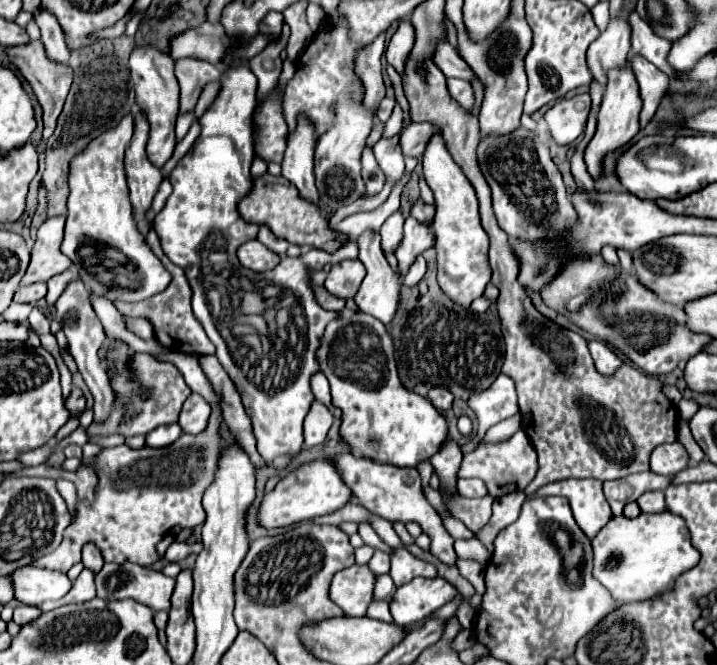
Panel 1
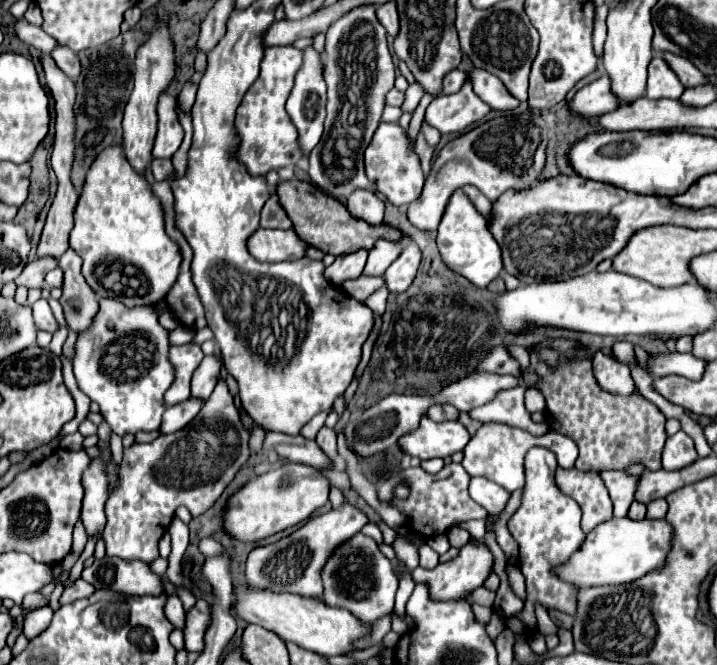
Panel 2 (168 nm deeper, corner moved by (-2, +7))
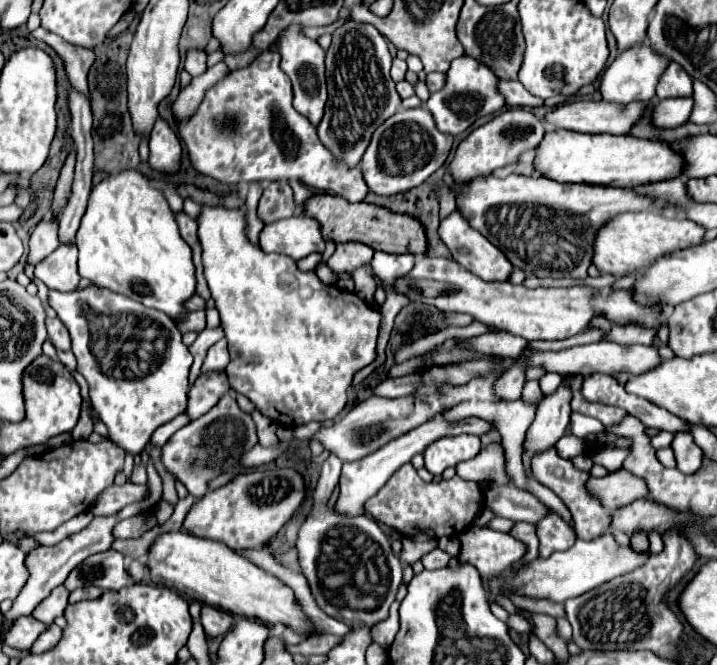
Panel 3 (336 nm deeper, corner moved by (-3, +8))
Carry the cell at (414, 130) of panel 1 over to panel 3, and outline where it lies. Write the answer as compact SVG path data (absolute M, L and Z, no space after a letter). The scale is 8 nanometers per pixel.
M461 55L451 63L449 71L445 73L445 87L427 99L427 109L431 111L437 129L451 135L463 133L479 117L491 115L503 107L505 97L499 93L499 77L489 67L485 67L485 63L469 55Z

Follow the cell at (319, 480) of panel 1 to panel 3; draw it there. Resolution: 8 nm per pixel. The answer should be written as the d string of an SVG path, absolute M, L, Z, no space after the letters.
M257 469L241 473L227 485L207 491L185 515L183 529L195 537L221 541L235 551L257 549L265 545L293 517L305 501L303 477L293 469Z

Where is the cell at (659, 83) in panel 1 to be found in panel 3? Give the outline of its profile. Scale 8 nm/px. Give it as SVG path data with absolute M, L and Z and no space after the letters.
M675 61L669 63L661 83L657 85L657 97L691 97L693 95L693 77Z

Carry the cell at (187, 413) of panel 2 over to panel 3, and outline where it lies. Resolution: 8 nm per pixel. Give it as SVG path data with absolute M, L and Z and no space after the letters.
M225 371L201 373L189 391L189 407L185 413L191 419L205 415L211 407L215 407L219 403L219 399L229 389L231 389L231 385L229 385L229 377Z

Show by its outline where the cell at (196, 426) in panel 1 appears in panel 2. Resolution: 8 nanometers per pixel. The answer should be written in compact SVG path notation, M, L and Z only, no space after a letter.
M206 356L202 360L202 364L196 368L194 376L192 376L192 386L190 386L190 396L198 398L198 400L208 400L208 396L212 394L216 380L220 374L220 360L216 356Z

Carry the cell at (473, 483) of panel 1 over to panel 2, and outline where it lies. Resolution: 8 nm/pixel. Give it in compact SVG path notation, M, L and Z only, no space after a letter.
M476 476L476 478L470 478L470 496L480 506L484 506L488 510L488 514L498 514L504 510L506 502L510 498L510 492L506 492L504 488L500 488L498 484L494 484L488 478Z

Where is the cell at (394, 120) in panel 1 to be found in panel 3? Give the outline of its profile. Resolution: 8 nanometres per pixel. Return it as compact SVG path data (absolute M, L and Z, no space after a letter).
M395 57L392 61L392 67L390 74L392 79L397 83L405 80L405 75L407 72L407 63L405 60L401 60Z

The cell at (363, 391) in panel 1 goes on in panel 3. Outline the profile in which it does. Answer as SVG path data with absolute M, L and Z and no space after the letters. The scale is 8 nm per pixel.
M455 435L439 439L425 449L425 467L431 475L439 477L447 467L475 457L481 451L481 441L475 435Z

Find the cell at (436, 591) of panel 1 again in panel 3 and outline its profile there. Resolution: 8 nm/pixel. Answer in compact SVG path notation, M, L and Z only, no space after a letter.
M469 527L461 537L461 559L473 563L481 579L509 571L527 553L527 545L509 533Z

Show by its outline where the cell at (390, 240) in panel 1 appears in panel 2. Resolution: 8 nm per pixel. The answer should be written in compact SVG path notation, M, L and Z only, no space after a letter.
M380 238L376 242L376 246L370 250L364 274L366 276L382 276L384 270L400 256L400 252L402 252L402 242L400 240L392 242L392 240Z

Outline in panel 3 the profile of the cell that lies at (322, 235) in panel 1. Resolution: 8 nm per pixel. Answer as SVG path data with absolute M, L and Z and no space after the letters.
M319 193L305 205L305 215L315 217L321 223L321 233L325 239L333 239L335 243L345 241L359 241L369 245L371 249L385 251L385 253L413 253L423 255L427 253L427 235L421 221L405 213L393 213L381 205L373 203L349 203L337 195Z

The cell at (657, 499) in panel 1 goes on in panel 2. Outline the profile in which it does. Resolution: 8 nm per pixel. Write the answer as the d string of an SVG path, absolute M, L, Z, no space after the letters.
M656 498L648 504L648 518L664 518L666 516L666 510L668 510L668 504L664 498Z

